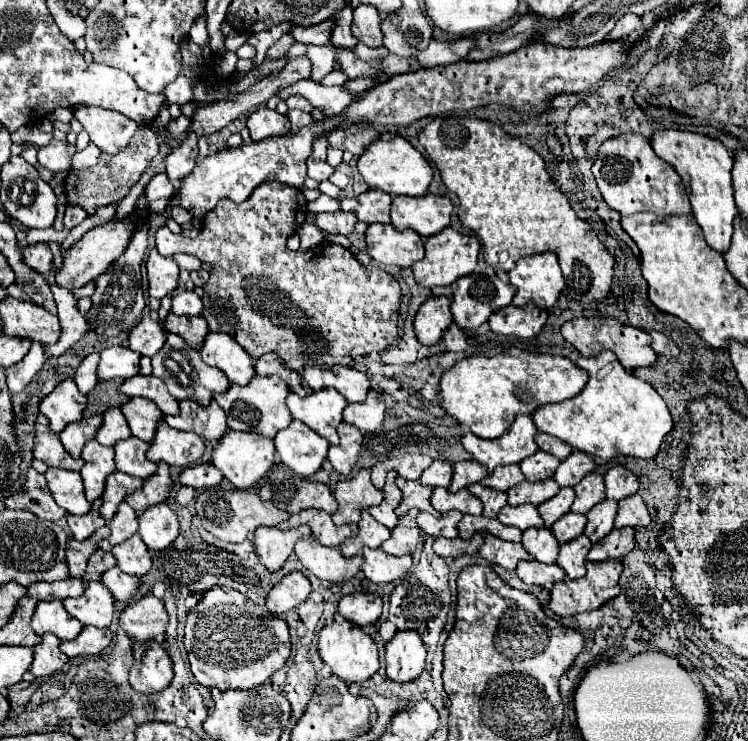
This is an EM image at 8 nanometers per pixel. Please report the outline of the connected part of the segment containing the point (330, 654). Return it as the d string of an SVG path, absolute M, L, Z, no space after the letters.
M334 620L332 624L320 630L318 652L320 652L320 658L332 668L332 674L340 676L348 684L362 684L370 676L374 676L380 668L376 642L362 628L358 628L358 624L356 626L348 624L348 620Z

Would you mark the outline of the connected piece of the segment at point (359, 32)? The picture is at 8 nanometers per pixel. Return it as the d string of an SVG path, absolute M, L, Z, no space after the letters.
M360 4L354 8L354 22L352 22L352 34L364 42L370 48L382 46L382 30L380 30L380 14L370 4Z

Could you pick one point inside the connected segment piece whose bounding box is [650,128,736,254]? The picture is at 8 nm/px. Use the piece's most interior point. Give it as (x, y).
(704, 163)

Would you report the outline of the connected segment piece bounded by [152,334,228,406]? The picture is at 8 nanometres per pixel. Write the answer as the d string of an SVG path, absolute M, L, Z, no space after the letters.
M166 334L166 344L160 348L160 352L152 358L152 368L154 368L154 376L162 378L162 382L166 384L168 392L176 398L176 400L194 400L202 406L208 406L214 394L222 394L228 390L228 380L226 376L222 376L222 372L218 372L218 368L210 368L208 364L202 362L200 352L190 348L180 336L176 334Z

